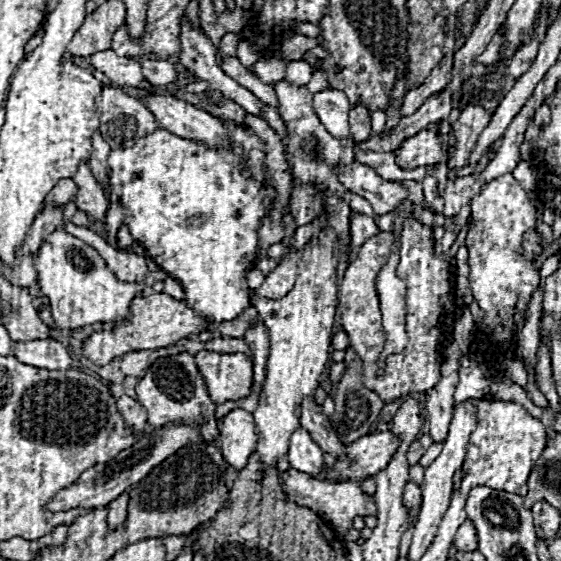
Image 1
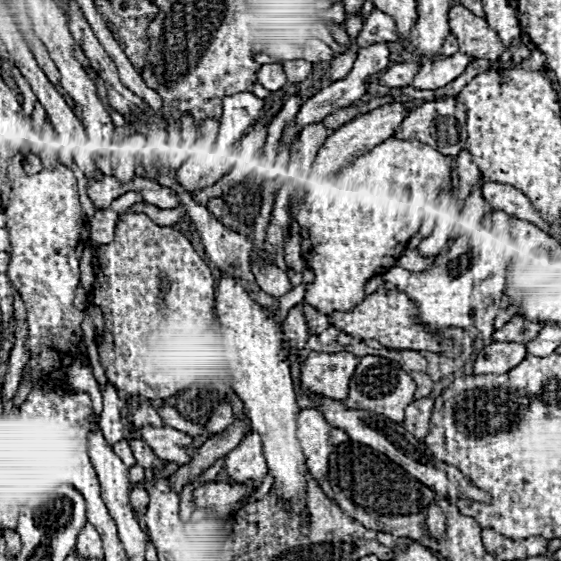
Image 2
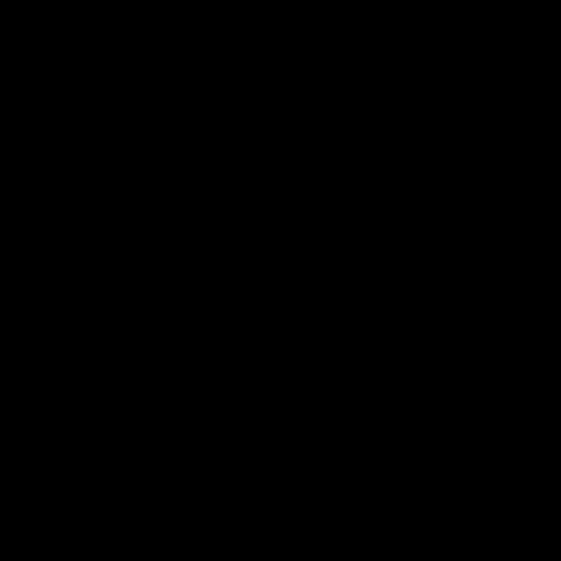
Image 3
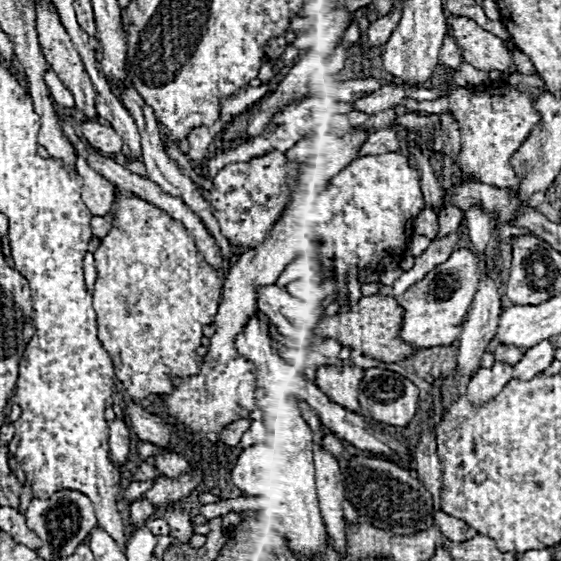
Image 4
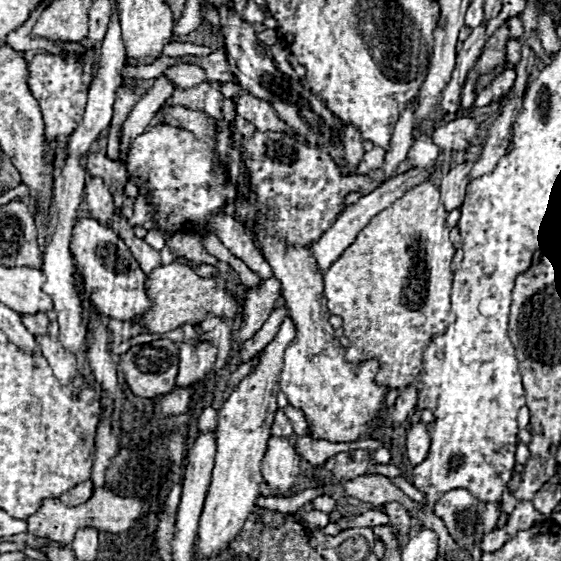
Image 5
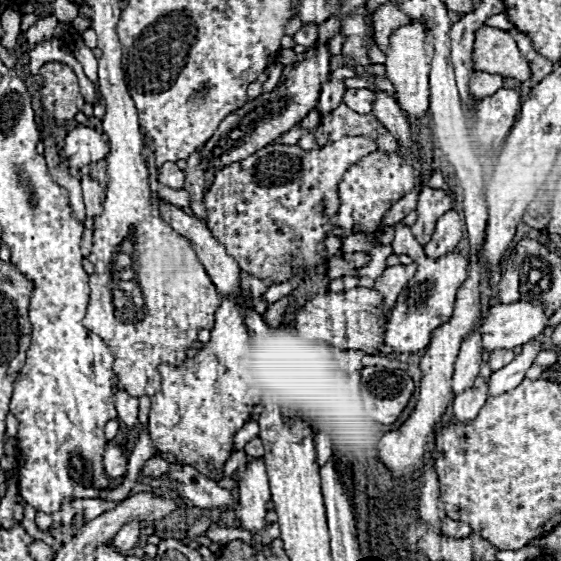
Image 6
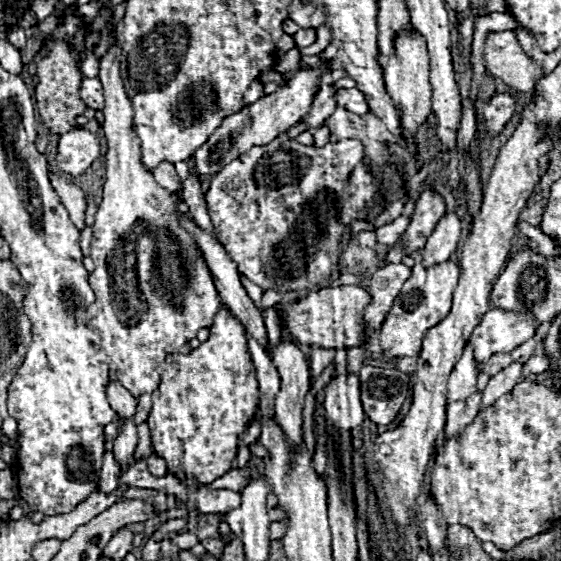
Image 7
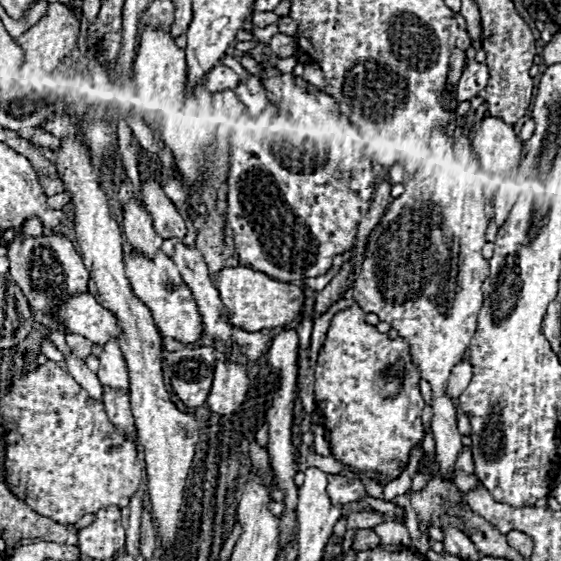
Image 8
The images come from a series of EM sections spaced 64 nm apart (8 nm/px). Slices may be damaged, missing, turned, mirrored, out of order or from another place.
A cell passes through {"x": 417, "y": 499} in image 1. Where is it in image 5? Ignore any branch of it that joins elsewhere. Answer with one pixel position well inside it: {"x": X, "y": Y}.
{"x": 399, "y": 518}

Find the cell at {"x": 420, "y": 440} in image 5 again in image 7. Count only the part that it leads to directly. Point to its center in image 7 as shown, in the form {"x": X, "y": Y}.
{"x": 111, "y": 471}

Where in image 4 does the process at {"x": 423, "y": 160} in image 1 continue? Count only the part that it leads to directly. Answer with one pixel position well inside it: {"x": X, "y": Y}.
{"x": 105, "y": 140}

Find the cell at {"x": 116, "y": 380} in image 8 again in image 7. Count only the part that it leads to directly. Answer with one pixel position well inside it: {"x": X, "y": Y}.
{"x": 462, "y": 384}

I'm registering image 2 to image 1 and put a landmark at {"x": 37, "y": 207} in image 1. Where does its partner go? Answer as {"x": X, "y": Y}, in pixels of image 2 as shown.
{"x": 531, "y": 209}

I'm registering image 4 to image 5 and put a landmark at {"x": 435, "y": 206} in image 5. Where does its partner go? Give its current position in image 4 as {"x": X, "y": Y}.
{"x": 112, "y": 210}

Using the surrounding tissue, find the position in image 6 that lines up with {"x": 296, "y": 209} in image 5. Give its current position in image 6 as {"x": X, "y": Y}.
{"x": 250, "y": 226}

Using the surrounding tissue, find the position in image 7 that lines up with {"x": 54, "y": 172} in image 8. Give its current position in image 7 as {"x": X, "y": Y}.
{"x": 525, "y": 197}

